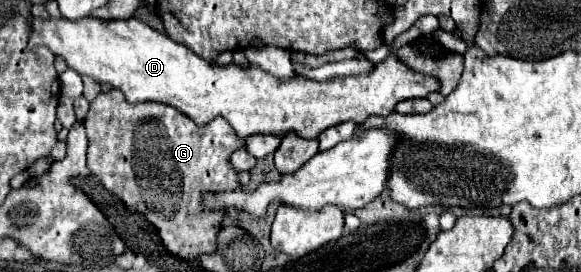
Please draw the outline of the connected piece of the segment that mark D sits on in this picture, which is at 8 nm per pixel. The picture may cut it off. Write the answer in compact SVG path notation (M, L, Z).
M94 16L78 20L34 18L28 46L34 48L40 44L62 56L78 74L120 88L128 102L150 100L170 104L190 116L198 126L206 126L216 116L222 116L240 138L252 134L286 136L288 132L300 138L318 138L318 134L330 126L346 120L360 126L372 114L386 116L394 112L396 104L402 100L426 98L432 92L440 92L438 78L408 68L396 54L376 62L368 74L336 76L324 82L300 74L290 80L280 80L256 64L248 68L236 64L216 66L186 44L170 40L138 18L110 22L100 22Z

